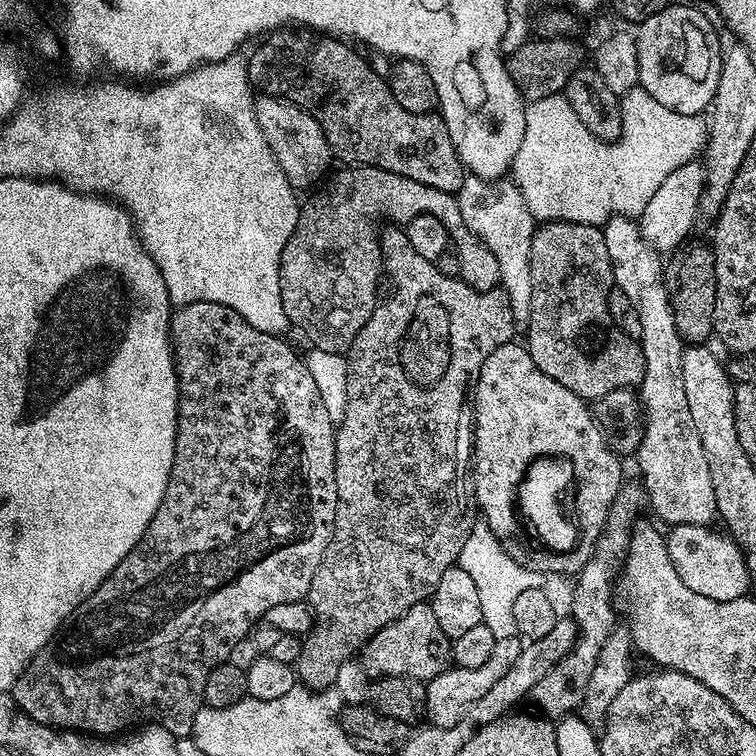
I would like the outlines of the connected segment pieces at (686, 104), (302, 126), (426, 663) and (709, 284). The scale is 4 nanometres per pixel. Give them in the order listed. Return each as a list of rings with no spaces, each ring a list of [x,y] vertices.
[[[667,4],[637,25],[639,85],[678,113],[701,115],[711,105],[721,73],[723,45],[713,24],[696,8]]]
[[[264,94],[255,101],[258,126],[266,138],[276,161],[282,166],[288,181],[297,189],[303,190],[312,184],[328,168],[328,160],[333,159],[332,149],[320,128],[320,123],[308,111],[290,100],[281,100],[278,96]]]
[[[431,603],[415,604],[394,622],[382,626],[363,646],[358,659],[369,677],[409,676],[425,682],[453,667],[452,640],[442,630]]]
[[[685,242],[667,257],[664,265],[664,285],[674,314],[674,326],[689,345],[702,344],[713,335],[712,315],[716,301],[714,254],[707,243]]]

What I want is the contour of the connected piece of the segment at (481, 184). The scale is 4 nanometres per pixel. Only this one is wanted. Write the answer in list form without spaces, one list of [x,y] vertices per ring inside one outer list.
[[[473,174],[465,175],[460,191],[455,193],[458,210],[466,218],[466,226],[490,246],[494,258],[498,258],[500,284],[510,298],[517,325],[527,325],[532,309],[532,283],[530,282],[530,242],[534,221],[522,198],[520,188],[508,178],[484,179]]]

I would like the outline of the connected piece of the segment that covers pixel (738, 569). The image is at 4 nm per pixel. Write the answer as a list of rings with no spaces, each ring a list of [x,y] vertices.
[[[677,524],[667,533],[670,562],[674,562],[678,578],[682,578],[694,594],[703,594],[718,601],[749,595],[748,567],[743,547],[723,531],[715,532],[714,529],[707,524]]]

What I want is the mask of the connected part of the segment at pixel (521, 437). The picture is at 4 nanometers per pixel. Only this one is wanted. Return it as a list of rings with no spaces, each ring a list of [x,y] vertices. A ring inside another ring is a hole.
[[[509,342],[498,346],[486,362],[474,385],[474,435],[472,437],[472,462],[470,465],[470,487],[474,493],[479,515],[485,521],[516,520],[518,508],[514,503],[514,493],[528,471],[529,464],[542,456],[554,456],[569,460],[576,472],[576,518],[577,521],[608,519],[610,506],[626,479],[626,468],[621,457],[610,447],[609,437],[604,433],[592,416],[591,407],[562,382],[542,374],[530,358],[523,343]]]

